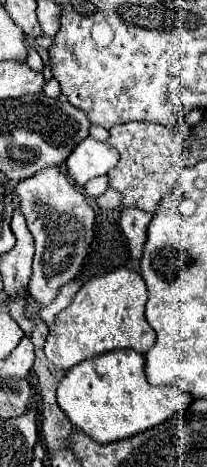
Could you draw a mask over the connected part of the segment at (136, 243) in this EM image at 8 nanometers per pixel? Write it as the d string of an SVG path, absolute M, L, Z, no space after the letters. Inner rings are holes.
M138 207L122 209L122 213L120 213L120 227L128 239L134 263L138 263L138 259L142 255L142 245L146 241L146 227L148 227L150 219L152 219L152 213L142 211Z

